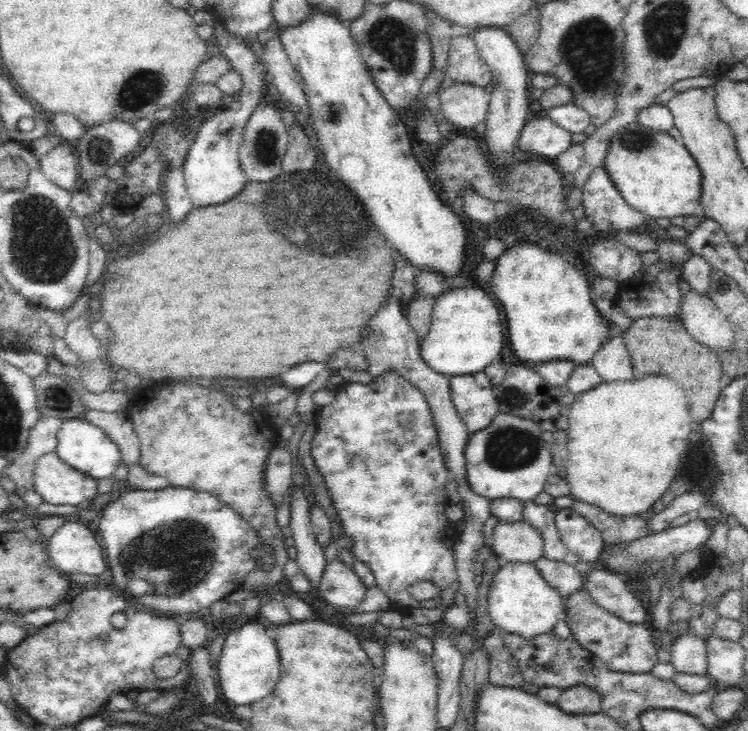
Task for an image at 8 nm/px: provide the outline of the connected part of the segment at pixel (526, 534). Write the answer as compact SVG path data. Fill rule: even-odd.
M524 521L499 522L492 534L491 552L506 562L534 562L543 557L543 536Z

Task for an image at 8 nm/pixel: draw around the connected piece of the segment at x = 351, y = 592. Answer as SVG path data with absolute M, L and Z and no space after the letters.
M336 560L325 565L318 590L328 603L340 608L353 609L366 598L367 588L359 580L351 567Z

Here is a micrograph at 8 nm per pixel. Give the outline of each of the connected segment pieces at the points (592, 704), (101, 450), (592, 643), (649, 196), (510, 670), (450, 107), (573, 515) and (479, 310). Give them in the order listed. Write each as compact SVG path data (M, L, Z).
M576 684L562 689L557 705L568 714L594 714L601 712L602 695L587 684Z
M81 417L63 420L56 438L57 448L55 451L60 460L70 468L79 470L96 481L113 477L115 469L122 461L121 452L116 443L102 429Z
M584 588L564 599L561 619L568 626L570 636L591 655L602 659L610 670L632 674L650 673L652 666L658 662L650 622L629 623L610 614L594 603Z
M634 122L621 128L606 150L602 167L630 207L652 218L690 216L699 211L702 173L683 143Z
M490 630L482 638L482 649L488 655L488 682L494 686L514 688L525 683L522 668L515 654L505 645L503 633L500 630Z
M470 83L453 84L439 94L440 116L459 128L474 128L485 122L491 92Z
M571 509L555 512L556 531L570 552L578 555L582 562L594 565L600 558L605 542L600 532L588 520Z
M447 287L446 291L434 303L430 330L422 340L418 340L418 354L432 370L450 377L482 372L494 358L499 357L498 354L500 354L502 346L504 346L504 340L502 340L500 314L498 314L498 308L492 302L490 294L480 288L454 288L454 290L450 290Z

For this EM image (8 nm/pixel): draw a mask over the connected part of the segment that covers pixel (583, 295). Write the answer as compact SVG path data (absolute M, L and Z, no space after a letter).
M518 240L518 242L505 242L504 254L496 258L496 266L490 280L490 292L496 296L498 302L506 312L508 322L508 338L512 344L514 354L520 360L535 363L548 362L548 360L571 360L575 364L591 362L596 350L608 340L616 329L611 321L606 321L598 312L590 298L590 287L584 275L566 261L558 252L542 249L532 240Z

